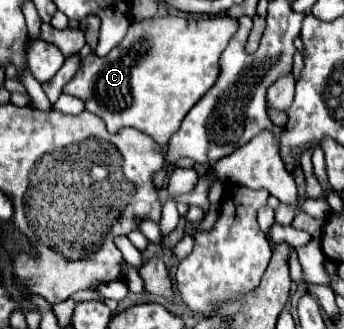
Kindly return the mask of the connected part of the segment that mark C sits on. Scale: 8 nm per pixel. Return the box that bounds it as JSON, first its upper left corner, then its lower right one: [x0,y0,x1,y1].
[64,16,238,146]

